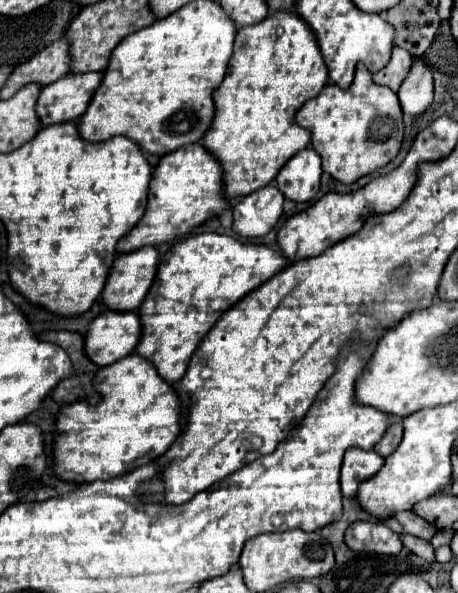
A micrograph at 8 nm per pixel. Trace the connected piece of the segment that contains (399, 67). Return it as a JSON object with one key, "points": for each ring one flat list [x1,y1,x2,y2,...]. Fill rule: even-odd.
{"points":[[393,47,393,55,391,55,389,65,383,67,381,71,377,71,373,75,373,81,381,83,381,85,387,85,393,91,397,91,401,87,403,79,409,75,411,65,413,65,411,53,407,49,403,49,403,47]]}

